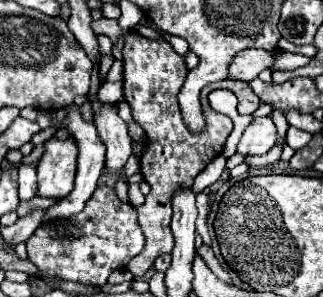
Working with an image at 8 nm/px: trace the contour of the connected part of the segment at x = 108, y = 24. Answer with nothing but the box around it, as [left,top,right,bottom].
[93,19,261,277]

